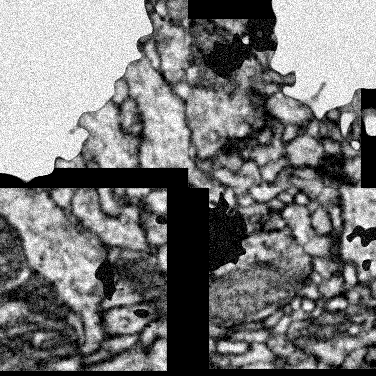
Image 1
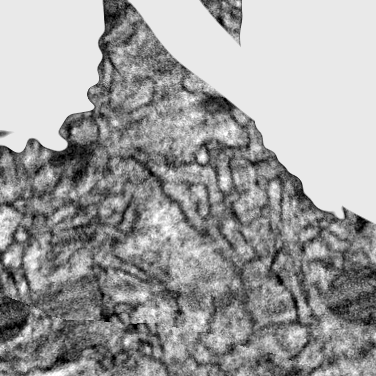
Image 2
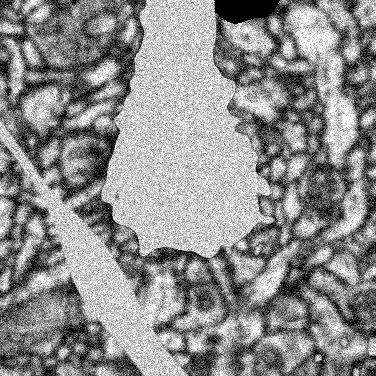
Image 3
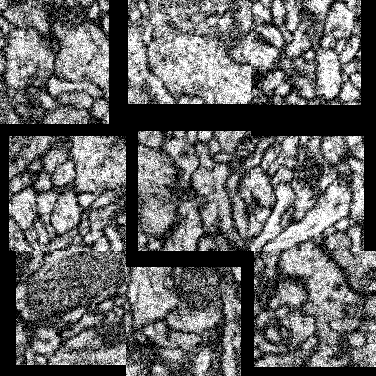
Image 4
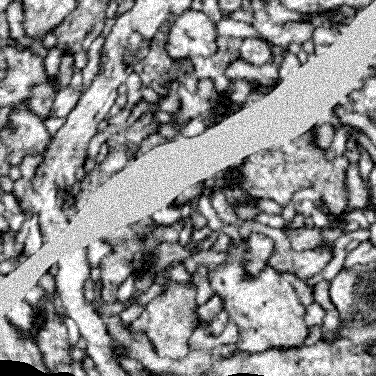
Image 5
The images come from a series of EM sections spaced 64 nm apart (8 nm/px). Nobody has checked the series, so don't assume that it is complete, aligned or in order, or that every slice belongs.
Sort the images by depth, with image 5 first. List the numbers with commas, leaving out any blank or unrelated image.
5, 2, 3, 4, 1

